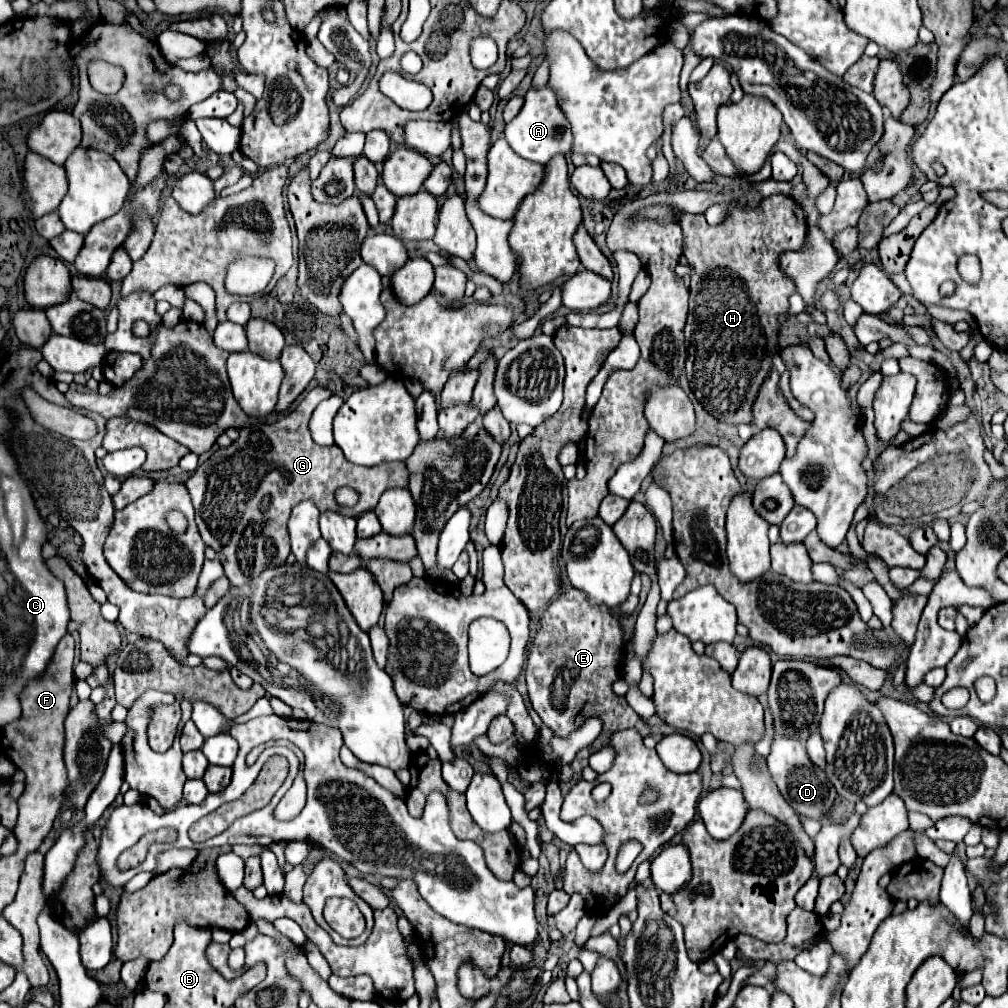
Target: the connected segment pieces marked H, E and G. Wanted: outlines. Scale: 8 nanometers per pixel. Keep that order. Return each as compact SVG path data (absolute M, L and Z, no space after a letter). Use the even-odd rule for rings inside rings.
M775 194L763 198L761 206L755 210L733 210L719 226L709 226L703 214L681 214L675 216L675 220L683 228L683 256L691 266L691 296L685 324L689 386L693 388L693 394L703 404L703 408L717 420L727 424L749 424L757 388L763 384L773 366L773 354L779 352L779 322L789 310L789 296L797 292L793 280L787 278L787 274L781 270L779 258L783 252L799 252L805 246L807 222L803 208L793 198Z
M565 588L545 610L545 616L537 622L537 634L529 646L529 656L525 664L525 678L531 704L541 716L543 724L549 726L557 736L565 738L591 716L603 720L603 736L611 736L621 728L637 728L645 736L645 722L627 704L623 696L611 690L611 684L621 678L623 668L623 630L619 620L605 606L591 606L575 588Z
M315 386L305 394L305 398L299 402L299 406L289 412L285 418L265 424L265 422L249 422L239 430L239 440L235 440L227 448L219 448L211 454L209 460L205 460L185 482L193 506L195 506L195 522L201 532L201 538L205 546L211 546L217 556L221 558L221 564L225 568L225 576L233 586L241 586L253 576L259 576L265 568L281 566L285 564L289 556L289 538L287 538L287 520L291 514L291 508L299 504L301 500L313 500L321 512L335 510L343 516L359 518L363 512L369 512L377 506L381 494L387 488L407 488L407 468L403 462L389 462L379 464L375 468L349 464L345 456L341 456L341 448L337 446L319 446L313 442L307 422L317 408L319 402L327 400L333 392L323 386ZM341 486L349 486L359 492L359 502L353 508L343 508L335 502L335 490Z

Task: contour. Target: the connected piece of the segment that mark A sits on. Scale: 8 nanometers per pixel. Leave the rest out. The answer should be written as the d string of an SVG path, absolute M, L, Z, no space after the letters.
M545 86L545 88L529 88L527 102L521 108L521 112L505 126L505 140L509 142L511 150L519 154L521 158L533 160L537 164L547 164L555 154L569 154L573 134L569 128L569 122L565 120L565 114L559 110L557 94Z

